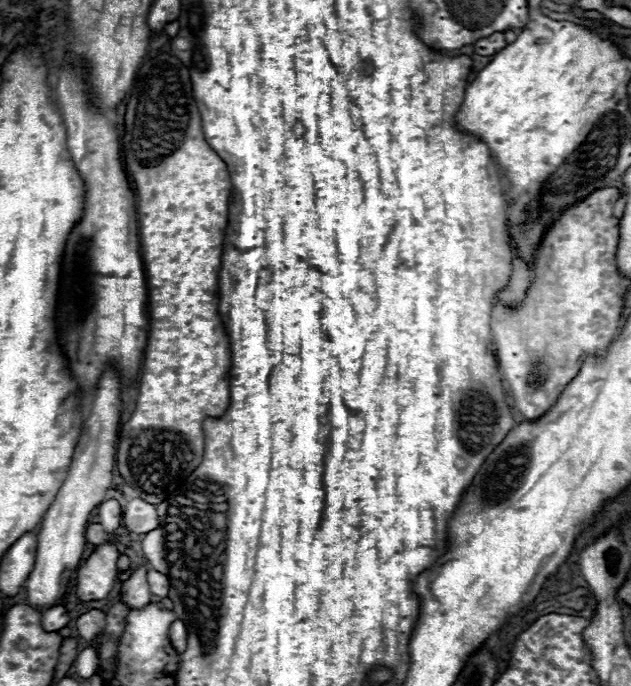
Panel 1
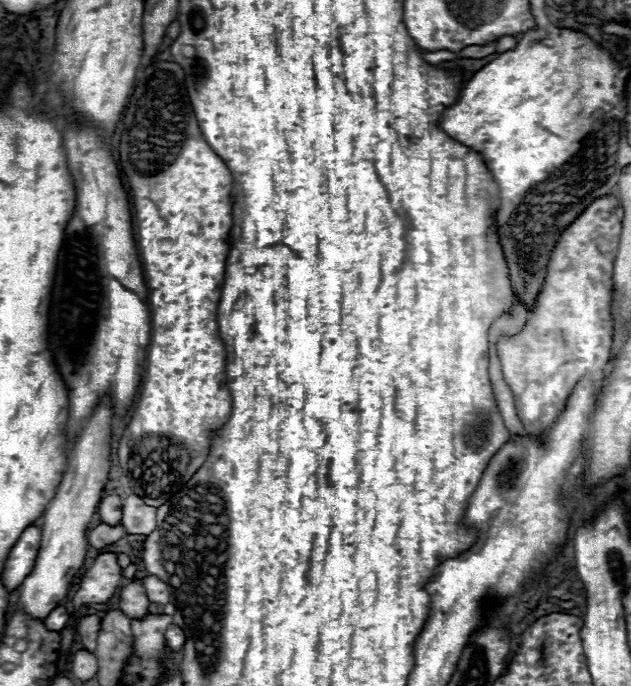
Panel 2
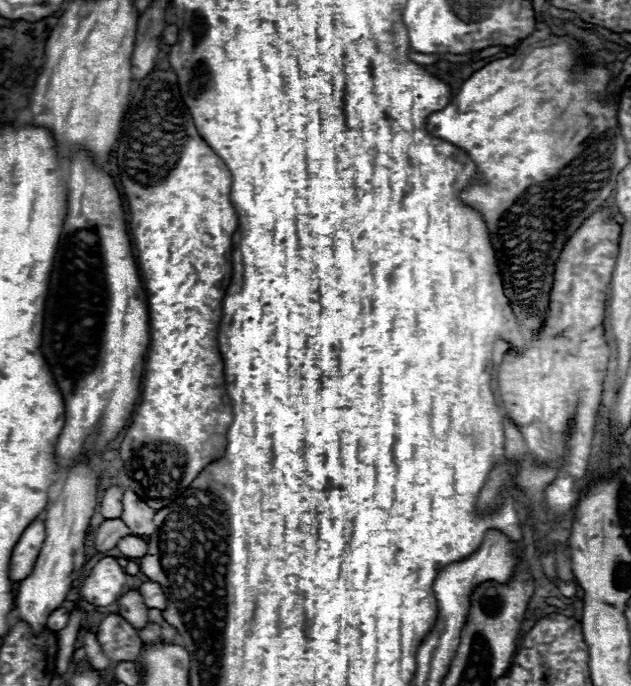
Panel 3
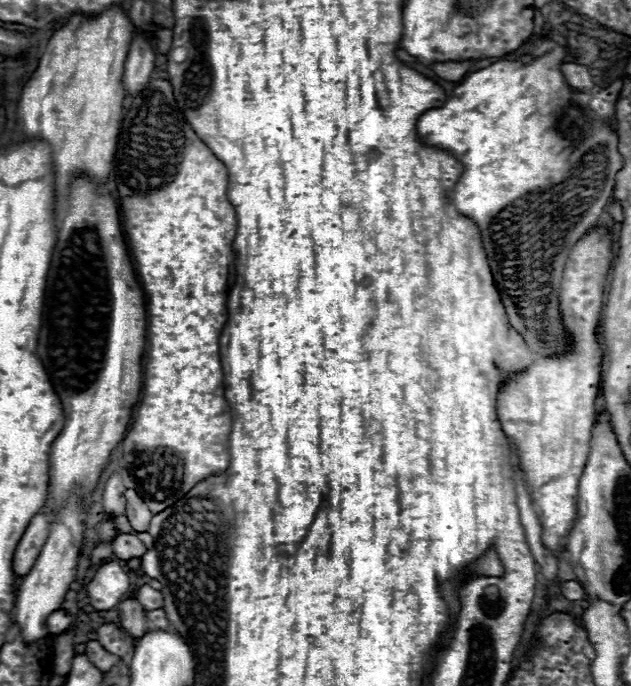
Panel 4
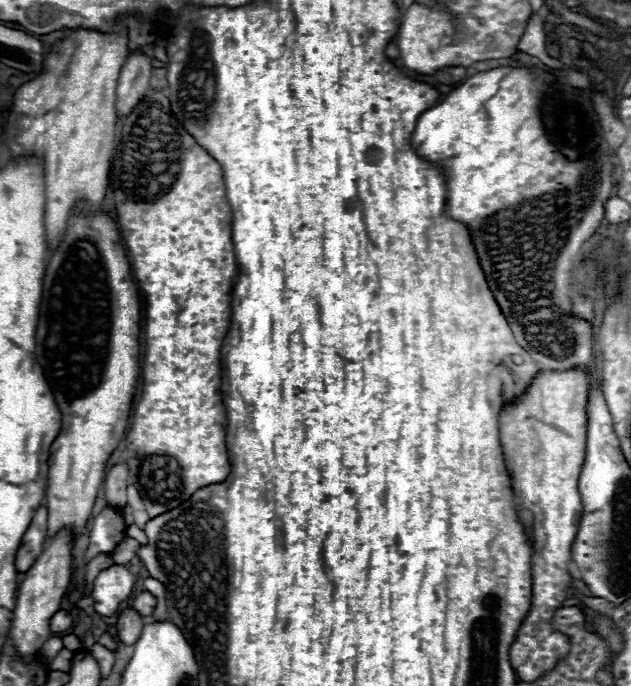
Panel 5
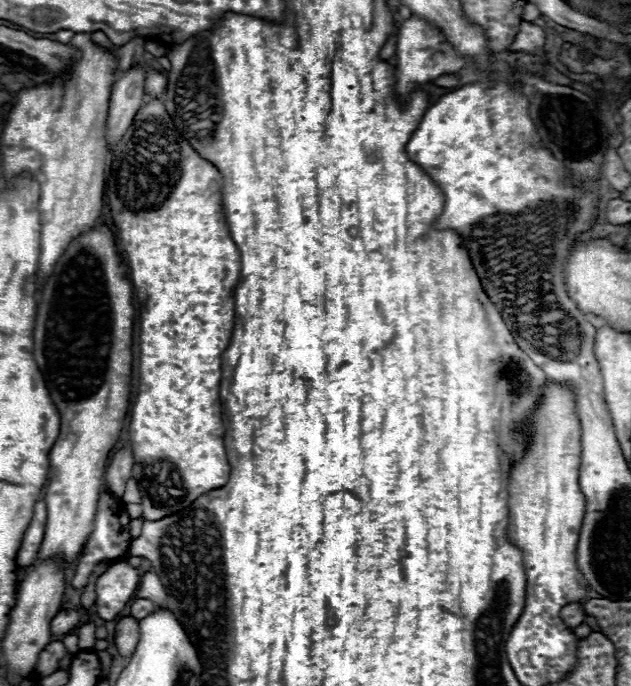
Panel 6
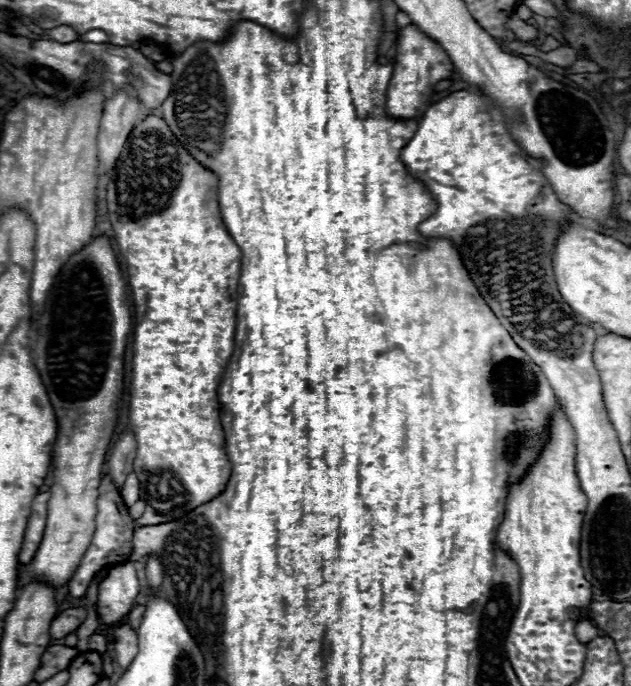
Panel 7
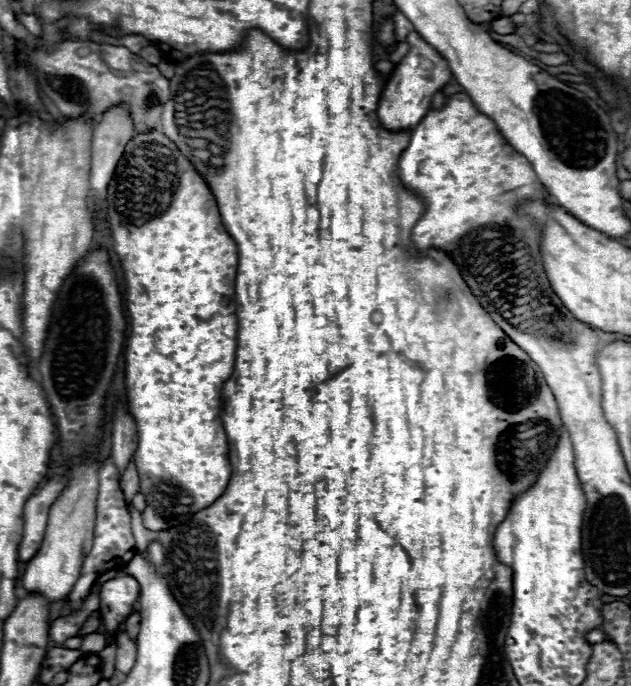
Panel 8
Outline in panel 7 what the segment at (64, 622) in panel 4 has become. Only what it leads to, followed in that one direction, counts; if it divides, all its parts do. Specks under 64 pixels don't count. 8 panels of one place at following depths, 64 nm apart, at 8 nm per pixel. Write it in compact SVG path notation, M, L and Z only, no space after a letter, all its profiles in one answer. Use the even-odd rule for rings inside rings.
M84 606L64 610L62 614L58 614L52 620L52 626L50 626L52 638L64 638L64 636L68 636L70 632L74 632L84 622L84 618L86 618Z

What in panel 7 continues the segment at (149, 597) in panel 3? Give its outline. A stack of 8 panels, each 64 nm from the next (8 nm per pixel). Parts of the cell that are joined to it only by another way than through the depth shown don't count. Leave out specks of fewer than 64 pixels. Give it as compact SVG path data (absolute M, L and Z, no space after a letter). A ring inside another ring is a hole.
M136 604L130 612L128 612L128 624L136 630L138 626L140 626L140 620L142 620L142 616L144 616L144 610L146 610L146 604Z

